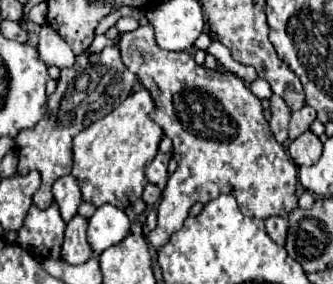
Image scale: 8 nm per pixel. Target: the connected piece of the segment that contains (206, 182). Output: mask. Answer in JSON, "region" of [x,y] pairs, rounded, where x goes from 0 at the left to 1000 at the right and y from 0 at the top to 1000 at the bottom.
{"region":[[[444,77],[420,85],[402,113],[366,120],[354,169],[372,232],[456,331],[468,366],[456,423],[517,493],[517,549],[535,577],[486,676],[474,789],[444,824],[450,863],[474,877],[517,817],[541,810],[583,711],[619,718],[661,683],[697,683],[733,754],[787,775],[823,754],[865,761],[895,725],[895,599],[847,507],[829,500],[811,437],[787,408],[781,352],[715,268],[679,246],[619,246],[613,275],[601,239],[589,254],[589,218],[565,183],[486,176]]]}

